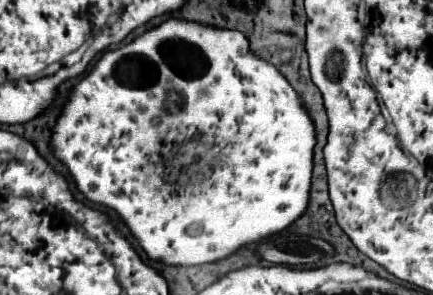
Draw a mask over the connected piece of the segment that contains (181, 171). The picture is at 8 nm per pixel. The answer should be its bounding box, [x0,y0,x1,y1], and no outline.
[49,18,317,266]

